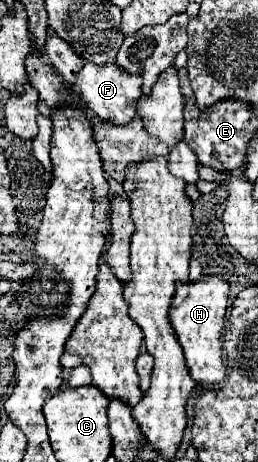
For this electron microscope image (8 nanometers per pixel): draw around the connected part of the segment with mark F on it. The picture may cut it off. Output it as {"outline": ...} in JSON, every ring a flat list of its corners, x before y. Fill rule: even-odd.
{"outline":[[86,63,76,75,76,89,82,93,90,113,110,125,128,125,136,115,136,101,142,97,138,75,124,75,116,63,106,63,102,67]]}

